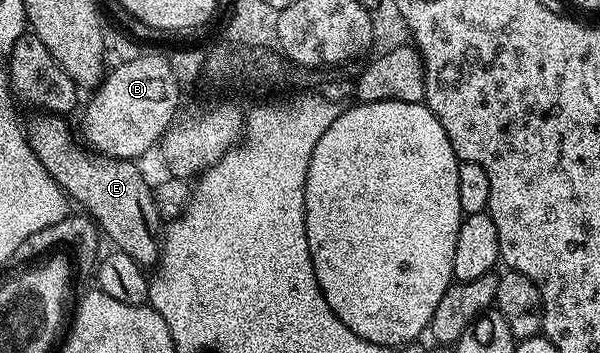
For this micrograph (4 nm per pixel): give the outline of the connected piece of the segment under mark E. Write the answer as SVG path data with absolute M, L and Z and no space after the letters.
M36 117L40 118L34 119L29 126L27 123L26 137L42 168L50 172L52 179L63 188L75 205L76 202L80 205L77 207L87 211L106 235L107 241L109 238L113 242L111 245L115 249L126 252L126 256L133 258L140 266L155 267L159 263L162 249L162 238L158 233L162 219L155 204L153 187L146 184L135 161L108 158L105 154L97 154L85 148L79 141L76 143L63 117Z

